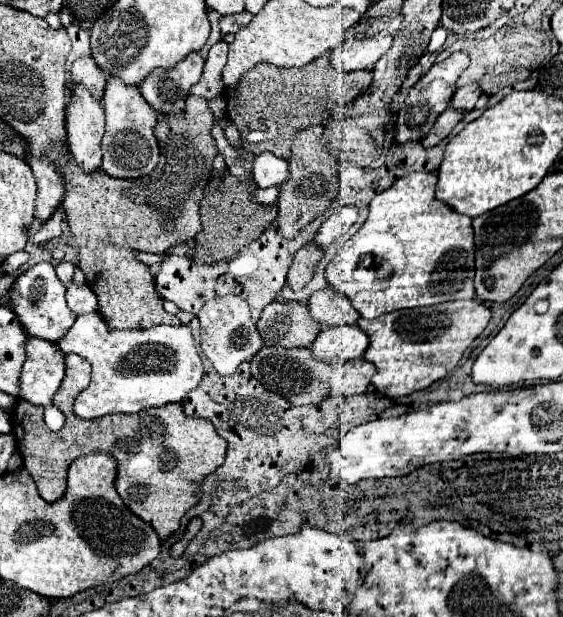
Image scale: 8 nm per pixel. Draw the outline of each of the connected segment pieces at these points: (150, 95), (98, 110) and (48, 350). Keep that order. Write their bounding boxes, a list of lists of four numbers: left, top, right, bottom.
[[140,53,204,115],[66,87,104,173],[20,339,65,431]]

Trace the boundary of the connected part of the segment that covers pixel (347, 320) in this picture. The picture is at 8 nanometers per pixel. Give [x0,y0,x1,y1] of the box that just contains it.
[308,287,360,327]

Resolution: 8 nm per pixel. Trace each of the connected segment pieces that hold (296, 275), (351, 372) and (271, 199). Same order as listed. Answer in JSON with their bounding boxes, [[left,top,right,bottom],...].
[[286,243,322,291],[330,359,374,395],[254,189,278,205]]

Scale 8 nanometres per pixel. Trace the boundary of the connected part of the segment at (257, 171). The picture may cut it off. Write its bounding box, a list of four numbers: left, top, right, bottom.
[252,153,290,189]

